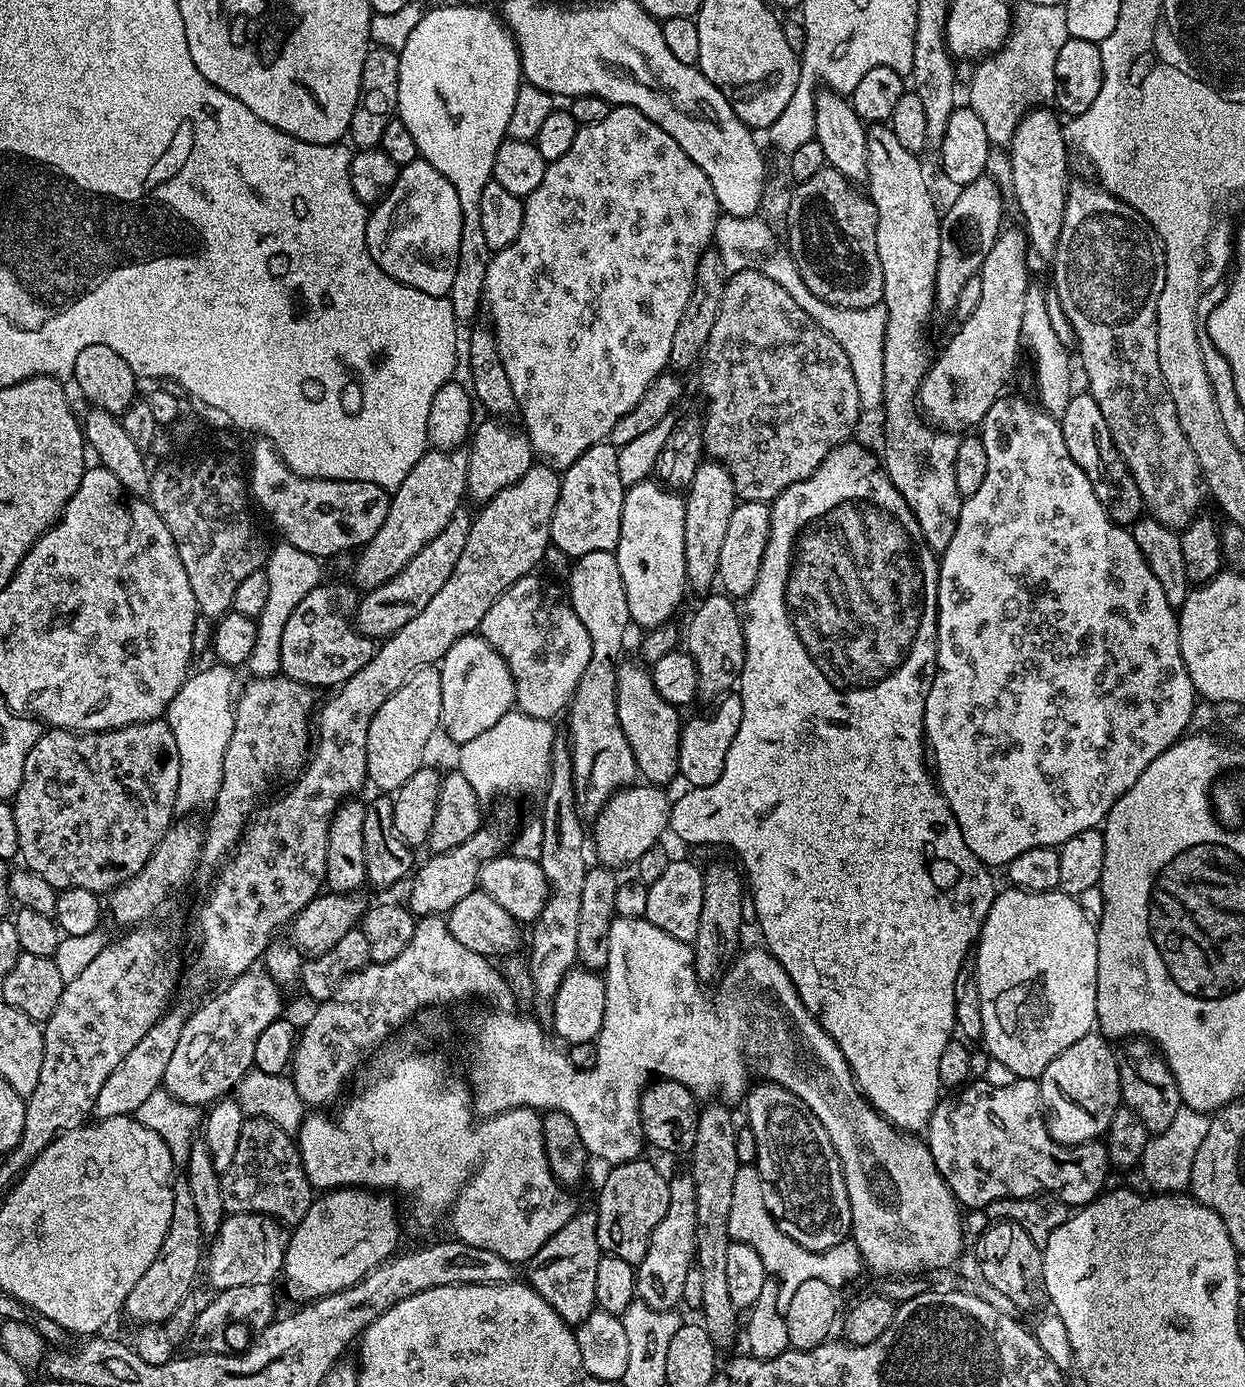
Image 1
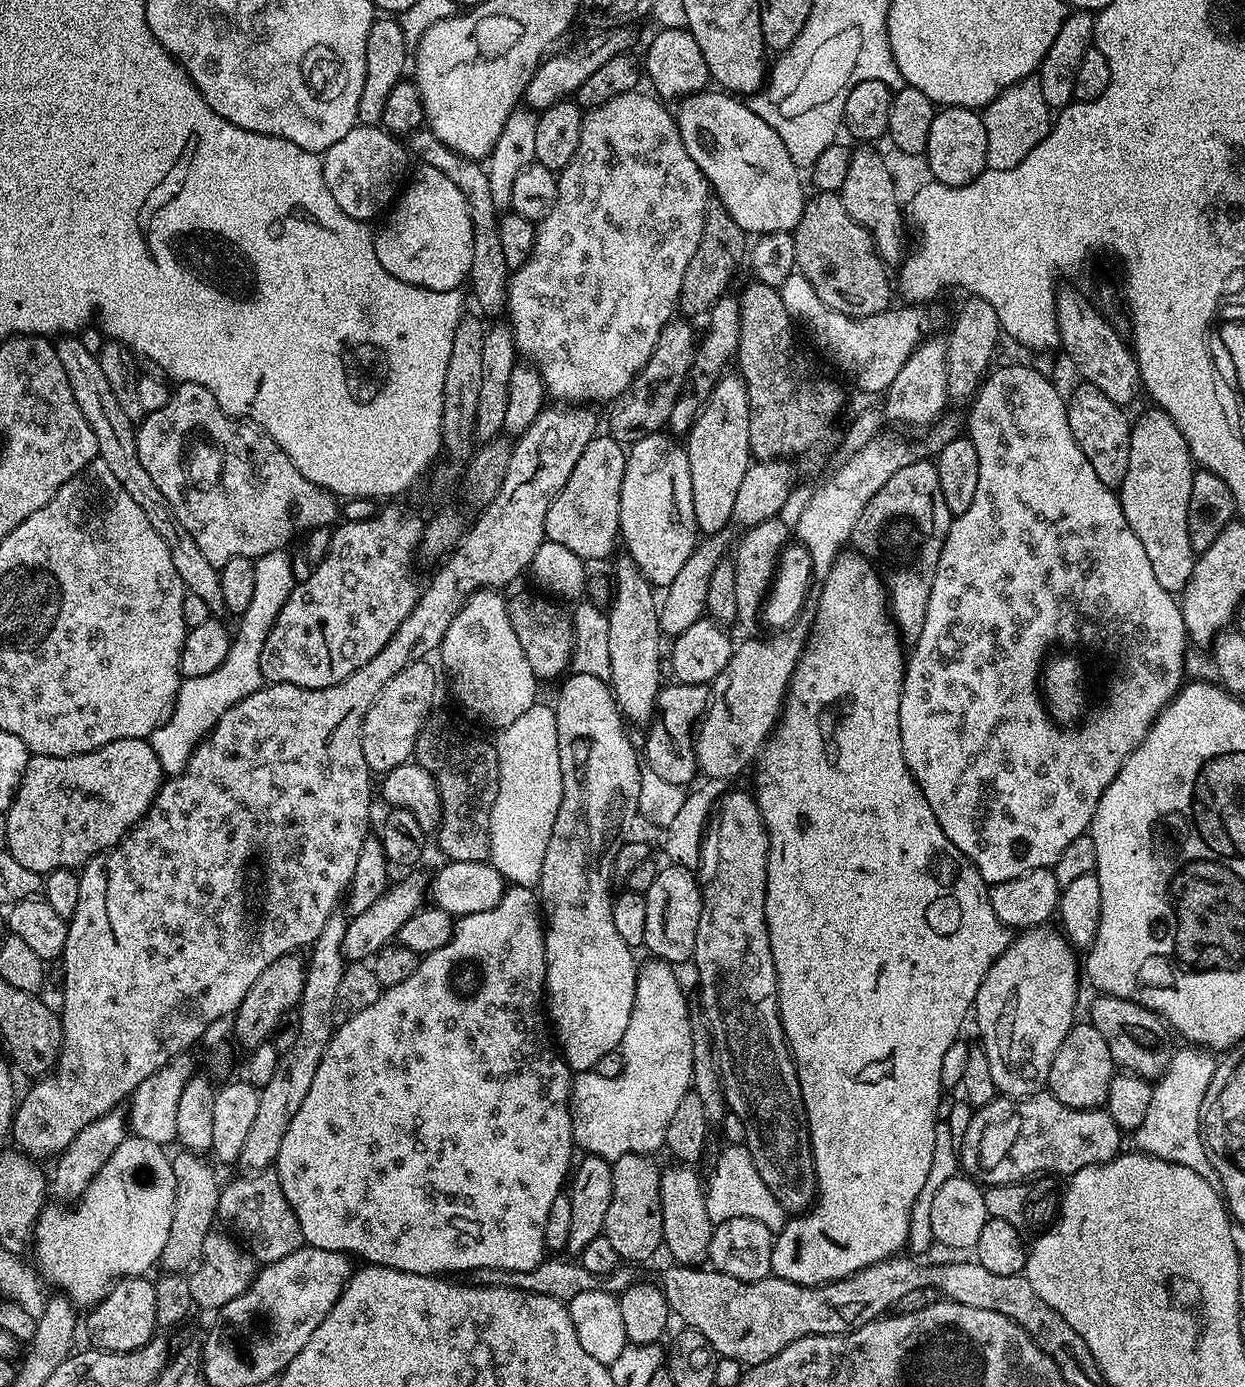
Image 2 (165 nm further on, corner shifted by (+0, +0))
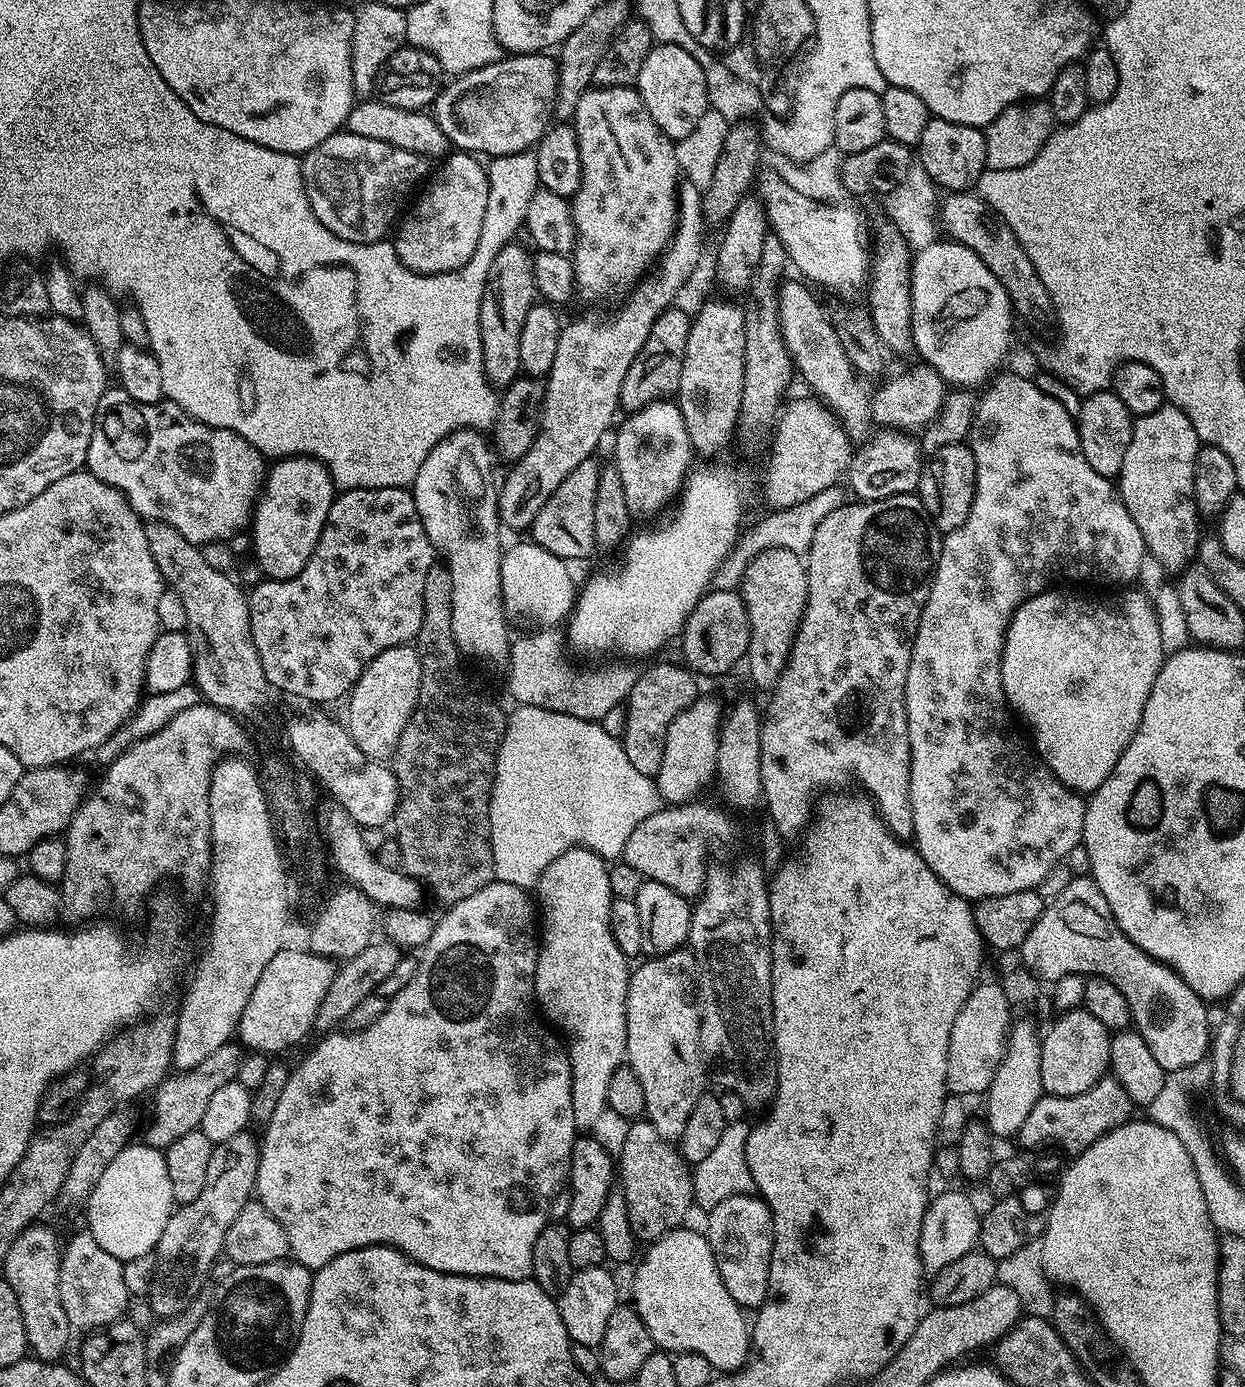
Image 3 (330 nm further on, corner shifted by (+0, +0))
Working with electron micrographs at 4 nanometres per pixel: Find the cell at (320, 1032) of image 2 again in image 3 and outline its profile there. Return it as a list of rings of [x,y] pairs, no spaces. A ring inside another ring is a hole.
[[[248,1130],[239,1132],[226,1143],[213,1147],[210,1166],[206,1166],[206,1186],[202,1186],[202,1194],[198,1194],[194,1202],[180,1204],[166,1222],[166,1230],[162,1230],[162,1238],[158,1238],[154,1249],[156,1272],[152,1275],[152,1286],[146,1297],[153,1317],[182,1314],[182,1310],[186,1310],[190,1302],[205,1291],[204,1283],[216,1259],[221,1259],[230,1222],[238,1218],[238,1210],[253,1199],[256,1190],[261,1141],[257,1137],[255,1140],[250,1133]]]

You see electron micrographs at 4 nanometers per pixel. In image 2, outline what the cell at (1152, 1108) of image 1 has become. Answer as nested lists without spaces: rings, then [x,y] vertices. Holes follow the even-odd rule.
[[[1103,994],[1095,998],[1097,1000],[1093,1002],[1087,1019],[1094,1026],[1094,1030],[1098,1030],[1102,1038],[1106,1038],[1106,1046],[1110,1046],[1113,1065],[1117,1069],[1132,1072],[1143,1080],[1155,1081],[1163,1075],[1174,1051],[1173,1037],[1167,1023],[1159,1014],[1138,1002]]]

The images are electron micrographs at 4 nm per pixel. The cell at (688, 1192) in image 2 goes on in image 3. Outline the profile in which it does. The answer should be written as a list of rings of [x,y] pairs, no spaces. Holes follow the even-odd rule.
[[[677,950],[668,952],[665,956],[653,956],[645,959],[645,964],[640,964],[631,969],[628,977],[628,989],[626,990],[626,1064],[638,1074],[638,1082],[642,1082],[642,1090],[646,1094],[646,1106],[644,1107],[644,1116],[652,1123],[654,1130],[662,1134],[662,1138],[673,1142],[679,1141],[680,1136],[686,1130],[686,1122],[690,1122],[690,1110],[700,1097],[705,1095],[704,1076],[706,1080],[706,1065],[700,1055],[700,1010],[698,1007],[698,984],[694,977],[698,972],[698,965],[695,956],[688,950]]]

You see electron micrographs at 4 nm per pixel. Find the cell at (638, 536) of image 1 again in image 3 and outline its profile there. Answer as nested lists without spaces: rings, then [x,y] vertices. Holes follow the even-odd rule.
[[[671,399],[659,400],[657,404],[631,413],[627,419],[620,429],[615,429],[614,463],[626,489],[626,506],[633,517],[652,516],[664,507],[667,509],[679,497],[693,467],[692,443],[686,434],[686,422],[680,413],[680,405]]]

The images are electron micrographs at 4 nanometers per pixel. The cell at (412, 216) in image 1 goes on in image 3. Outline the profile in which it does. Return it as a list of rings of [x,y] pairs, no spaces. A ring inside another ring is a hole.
[[[449,151],[448,155],[443,157],[441,164],[444,165],[437,172],[435,169],[431,173],[430,179],[415,197],[416,205],[414,200],[411,207],[403,213],[395,229],[397,232],[394,243],[398,258],[410,271],[421,276],[433,276],[443,272],[456,272],[462,266],[466,266],[466,262],[470,262],[478,246],[478,238],[482,234],[482,218],[486,218],[486,198],[488,197],[488,169],[476,160],[479,159],[471,152]]]

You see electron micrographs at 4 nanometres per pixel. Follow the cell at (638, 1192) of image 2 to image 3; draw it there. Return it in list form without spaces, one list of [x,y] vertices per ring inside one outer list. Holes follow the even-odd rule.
[[[647,1118],[637,1119],[635,1122],[629,1123],[627,1125],[628,1133],[624,1136],[624,1141],[620,1144],[620,1156],[618,1152],[618,1180],[620,1180],[624,1185],[622,1185],[622,1191],[624,1197],[626,1198],[626,1214],[630,1216],[630,1226],[634,1230],[637,1241],[640,1242],[651,1242],[654,1240],[661,1240],[668,1232],[673,1232],[674,1229],[681,1227],[685,1223],[684,1220],[688,1216],[688,1211],[693,1211],[694,1201],[692,1198],[692,1168],[690,1167],[687,1160],[680,1155],[680,1149],[675,1143],[666,1138],[662,1138],[662,1134],[658,1134],[658,1130],[654,1130],[654,1126]]]

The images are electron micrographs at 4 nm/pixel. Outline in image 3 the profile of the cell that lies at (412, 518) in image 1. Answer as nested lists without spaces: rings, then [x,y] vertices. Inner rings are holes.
[[[520,242],[502,246],[490,266],[490,274],[486,274],[482,290],[482,362],[489,384],[497,390],[510,387],[521,375],[518,341],[522,338],[522,325],[526,323],[526,314],[530,314],[533,304],[538,300],[536,279],[532,273],[533,253],[525,248]]]

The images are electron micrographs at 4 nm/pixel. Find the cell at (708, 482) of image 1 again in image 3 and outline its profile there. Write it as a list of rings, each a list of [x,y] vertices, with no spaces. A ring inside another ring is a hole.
[[[708,300],[697,312],[694,312],[694,319],[690,326],[690,338],[686,338],[686,358],[682,362],[682,382],[680,391],[676,393],[675,403],[680,405],[680,413],[686,422],[686,434],[692,443],[693,453],[704,456],[716,456],[728,443],[733,443],[734,437],[738,432],[738,421],[740,418],[740,403],[742,402],[742,386],[744,385],[744,371],[746,370],[746,330],[744,329],[744,310],[743,307],[731,304],[728,300]]]

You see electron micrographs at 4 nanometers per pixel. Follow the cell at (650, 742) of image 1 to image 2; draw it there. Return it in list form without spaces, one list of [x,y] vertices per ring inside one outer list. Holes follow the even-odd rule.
[[[620,554],[610,575],[610,603],[606,608],[609,622],[608,642],[610,672],[608,680],[612,696],[625,721],[641,726],[651,721],[656,711],[656,696],[662,687],[660,680],[660,640],[658,596],[653,585],[641,576],[627,554]]]

